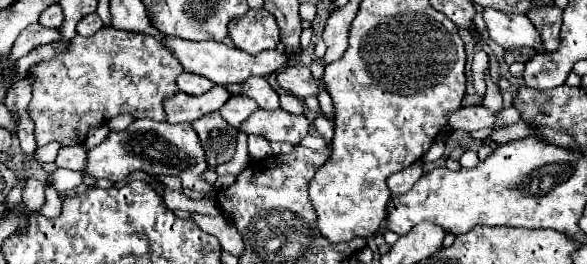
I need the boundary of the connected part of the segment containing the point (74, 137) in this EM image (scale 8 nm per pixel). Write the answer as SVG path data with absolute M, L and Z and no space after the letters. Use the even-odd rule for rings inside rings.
M101 28L91 38L75 36L67 54L37 64L29 72L33 76L33 98L27 112L35 124L35 140L39 146L49 142L79 146L91 128L107 124L119 114L165 122L163 100L177 94L179 74L181 64L161 48L161 40L155 36L113 28Z

